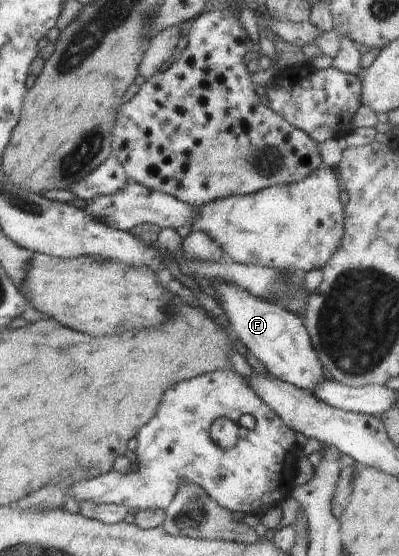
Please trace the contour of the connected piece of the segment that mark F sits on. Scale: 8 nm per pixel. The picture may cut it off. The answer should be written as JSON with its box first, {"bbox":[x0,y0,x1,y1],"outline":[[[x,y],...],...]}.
{"bbox":[211,282,323,391],"outline":[[[211,282],[215,300],[225,309],[235,338],[240,339],[268,373],[305,391],[315,391],[323,383],[323,366],[311,345],[303,316],[287,311],[274,301],[255,297],[235,285]]]}

